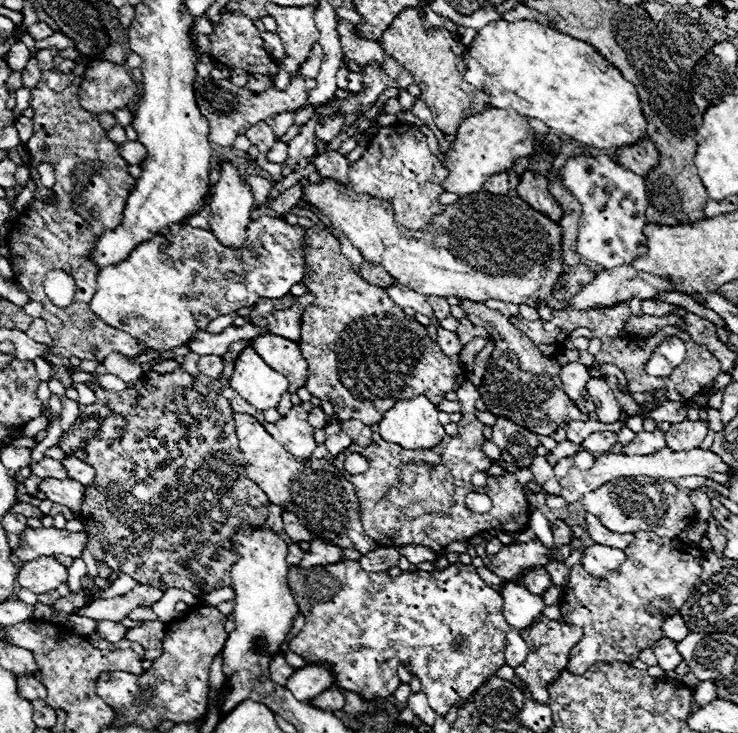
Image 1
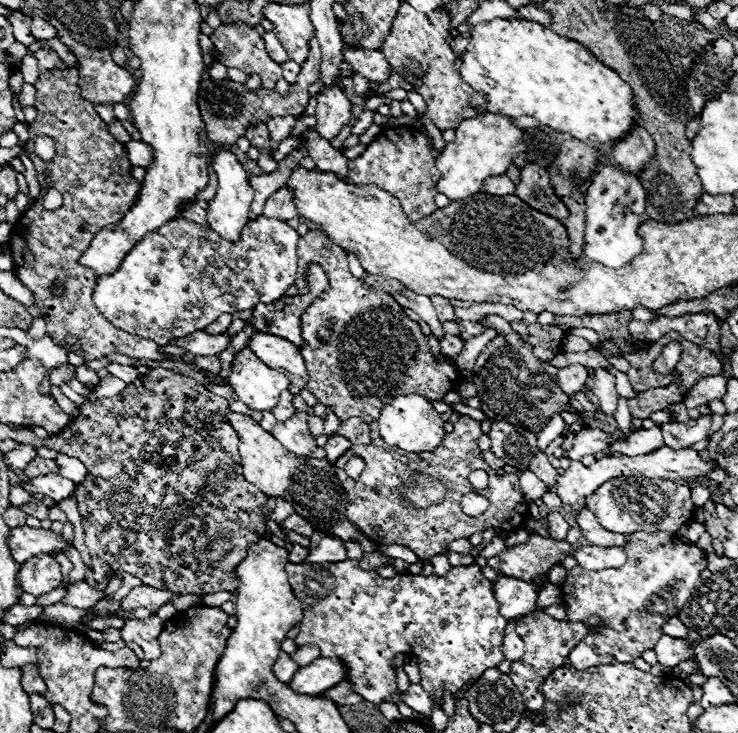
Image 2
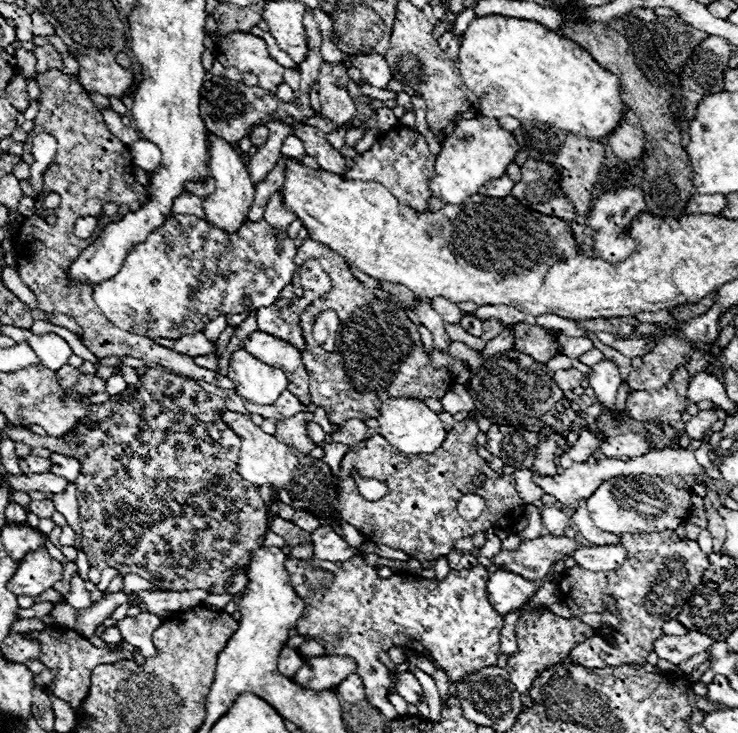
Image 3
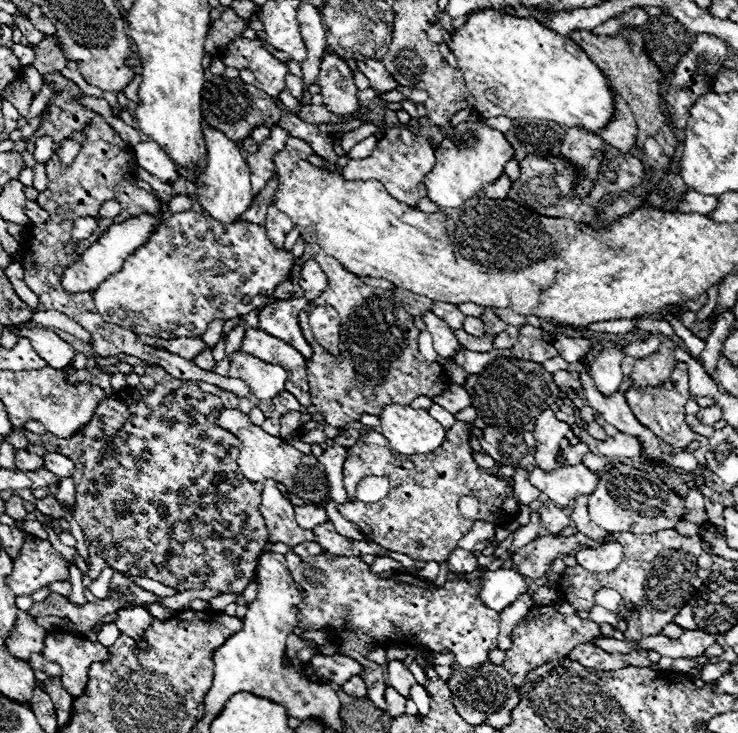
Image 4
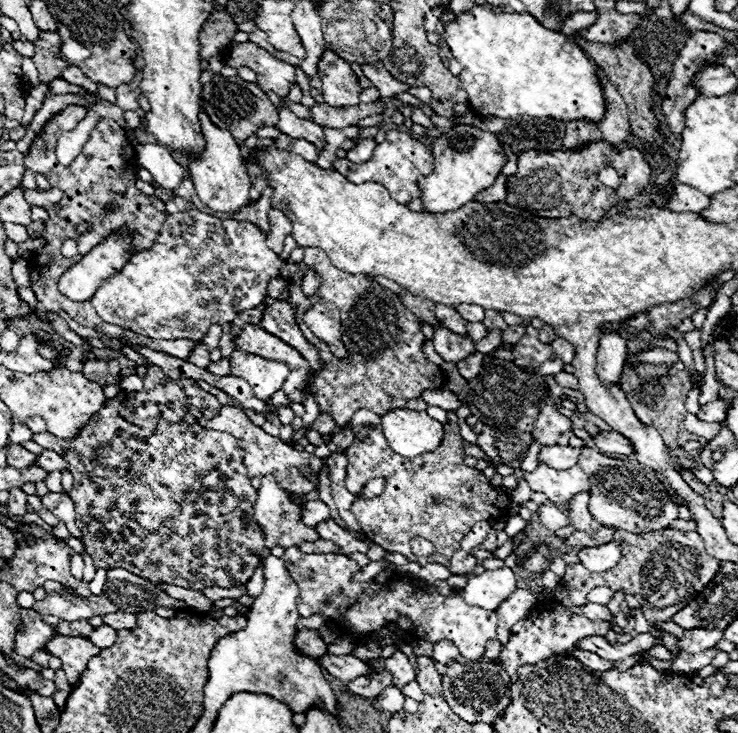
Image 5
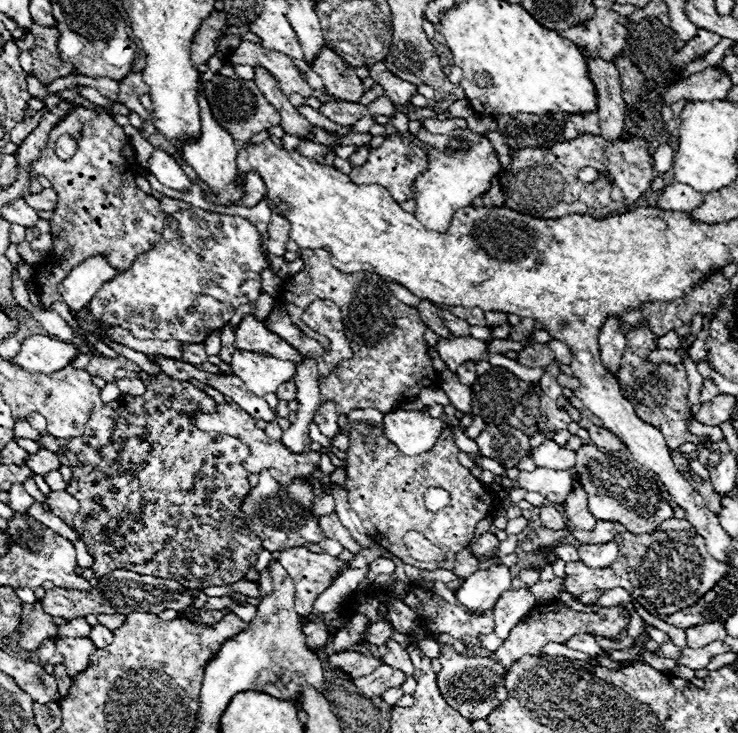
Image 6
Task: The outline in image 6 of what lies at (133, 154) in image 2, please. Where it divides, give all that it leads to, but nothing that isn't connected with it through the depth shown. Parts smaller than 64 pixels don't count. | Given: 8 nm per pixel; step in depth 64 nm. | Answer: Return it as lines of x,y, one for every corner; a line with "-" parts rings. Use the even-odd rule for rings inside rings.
158,146
154,148
154,152
148,160
148,172
168,188
188,190
188,186
190,186
190,178
184,174
184,170
178,166
178,162

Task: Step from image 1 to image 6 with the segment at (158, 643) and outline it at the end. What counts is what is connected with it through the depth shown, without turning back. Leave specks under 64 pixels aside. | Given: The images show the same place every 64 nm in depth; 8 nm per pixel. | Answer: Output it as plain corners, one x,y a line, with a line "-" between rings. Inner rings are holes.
104,614
104,616
98,616
98,622
102,626
106,626
106,628
116,630
116,628
120,628
126,622
126,616
124,614

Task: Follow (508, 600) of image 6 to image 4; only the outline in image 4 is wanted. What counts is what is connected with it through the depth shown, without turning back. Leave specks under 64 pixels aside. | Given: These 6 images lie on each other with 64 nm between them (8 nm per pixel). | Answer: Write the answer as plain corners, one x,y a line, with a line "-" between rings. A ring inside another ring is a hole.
520,596
520,600
516,600
516,604
512,604
512,608
508,608
500,614
500,636
498,636
500,650
506,652
508,648
512,648
512,630
528,614
530,608
532,608
532,598

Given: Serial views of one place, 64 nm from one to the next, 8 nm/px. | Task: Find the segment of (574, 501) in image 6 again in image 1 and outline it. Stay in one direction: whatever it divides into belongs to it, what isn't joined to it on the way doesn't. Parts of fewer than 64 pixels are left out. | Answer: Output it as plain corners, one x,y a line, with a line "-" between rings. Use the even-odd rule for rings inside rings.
586,514
586,522
584,528
588,532
588,536
602,546
610,546
610,548
620,548
624,550
626,546
630,546
634,542
633,534
616,534
616,532
608,532
608,528
604,528
600,524
600,520
596,520
596,516

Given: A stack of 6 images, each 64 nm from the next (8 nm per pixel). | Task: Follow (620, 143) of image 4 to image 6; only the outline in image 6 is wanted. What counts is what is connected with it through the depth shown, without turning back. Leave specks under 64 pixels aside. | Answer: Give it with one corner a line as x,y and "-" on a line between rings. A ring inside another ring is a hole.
588,58
588,74
600,92
600,136
608,142
620,140
626,128
626,104
622,100
620,78
612,62
600,58

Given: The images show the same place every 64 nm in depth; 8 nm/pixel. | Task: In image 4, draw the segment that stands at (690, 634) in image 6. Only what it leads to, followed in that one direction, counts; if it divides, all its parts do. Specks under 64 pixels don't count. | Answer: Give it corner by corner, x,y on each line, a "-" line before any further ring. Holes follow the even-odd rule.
684,632
680,638
666,638
660,634
660,636
648,636
640,642
642,648
654,650
660,656
668,656
672,660
696,658
712,644
716,644
716,636
708,632
-
596,638
594,642
596,642
600,648
604,648
606,652
628,652
628,650
636,648
636,644
624,642
624,640
616,640
616,638

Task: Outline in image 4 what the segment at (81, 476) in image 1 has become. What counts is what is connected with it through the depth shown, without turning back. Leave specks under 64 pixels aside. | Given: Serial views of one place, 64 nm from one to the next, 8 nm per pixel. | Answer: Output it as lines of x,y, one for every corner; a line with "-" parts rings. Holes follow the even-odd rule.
46,452
44,456
44,468
60,478
72,478
76,472
76,466
70,458
58,454
58,452

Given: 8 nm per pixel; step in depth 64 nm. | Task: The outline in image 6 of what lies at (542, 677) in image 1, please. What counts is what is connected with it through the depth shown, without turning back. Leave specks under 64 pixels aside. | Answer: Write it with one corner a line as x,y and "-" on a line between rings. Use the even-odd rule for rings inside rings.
556,602
552,612
542,612
540,606
536,606
520,624
516,624
516,628
512,628
508,640
504,640
504,644
496,650
496,658
502,664
502,668
510,670
512,662
520,660
522,656
542,656
542,648
548,642
566,644
572,636
578,636
578,634
618,638
618,632
626,626
628,626
628,618
624,618
624,612
620,606
618,608
602,608
600,614
582,614
582,612
576,612
568,606
564,606
562,602

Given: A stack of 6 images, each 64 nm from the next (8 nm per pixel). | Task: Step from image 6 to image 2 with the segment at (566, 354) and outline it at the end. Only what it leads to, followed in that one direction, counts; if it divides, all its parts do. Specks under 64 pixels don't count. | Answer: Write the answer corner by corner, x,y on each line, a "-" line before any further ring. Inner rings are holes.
566,334
562,338
562,350
566,350
566,352
586,352
590,348
592,348
590,342
584,340
584,338
578,338
578,336
572,336
572,334

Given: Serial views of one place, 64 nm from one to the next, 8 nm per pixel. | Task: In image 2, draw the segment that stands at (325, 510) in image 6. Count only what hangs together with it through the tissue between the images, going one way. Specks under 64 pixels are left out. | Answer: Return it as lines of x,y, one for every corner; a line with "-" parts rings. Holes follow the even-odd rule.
298,514
288,516
288,518
282,522
282,528
284,528
284,530
292,530
292,532
296,532
296,534
302,534
302,536
306,536
306,538
310,538
312,532
314,532
314,528
312,528
302,516
298,516

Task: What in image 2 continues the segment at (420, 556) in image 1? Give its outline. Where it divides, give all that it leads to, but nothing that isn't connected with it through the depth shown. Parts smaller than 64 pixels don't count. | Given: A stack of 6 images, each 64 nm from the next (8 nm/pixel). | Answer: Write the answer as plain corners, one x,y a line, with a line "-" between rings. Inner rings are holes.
382,546
382,548
378,548
378,550
382,550
382,552
386,552
388,556
392,556
392,558
400,558
400,560
406,560
408,564
416,564
416,562
420,562
420,558
410,550
410,548
404,548
404,546
392,546
392,548
388,548
388,546

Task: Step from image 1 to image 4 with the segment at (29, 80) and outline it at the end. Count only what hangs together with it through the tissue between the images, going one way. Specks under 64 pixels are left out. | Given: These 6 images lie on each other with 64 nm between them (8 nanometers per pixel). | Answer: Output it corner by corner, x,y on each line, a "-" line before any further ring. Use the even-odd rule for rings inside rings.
12,44
12,52
16,54
16,58
20,60
22,68
26,66
32,66
34,62
34,50
30,46
22,46
22,44

